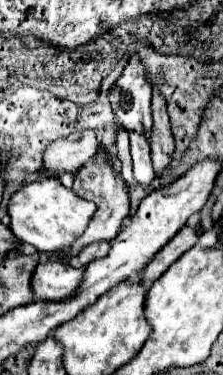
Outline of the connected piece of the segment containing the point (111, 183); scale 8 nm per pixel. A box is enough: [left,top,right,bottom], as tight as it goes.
[70,149,130,257]

